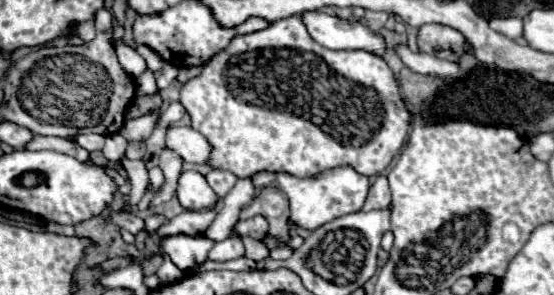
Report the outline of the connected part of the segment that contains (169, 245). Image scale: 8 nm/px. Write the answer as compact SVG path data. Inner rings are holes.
M175 235L161 239L161 249L169 255L169 259L175 263L177 269L183 271L183 275L189 275L189 269L195 269L197 265L207 261L209 249L215 245L215 241L207 237L187 237L187 235Z

